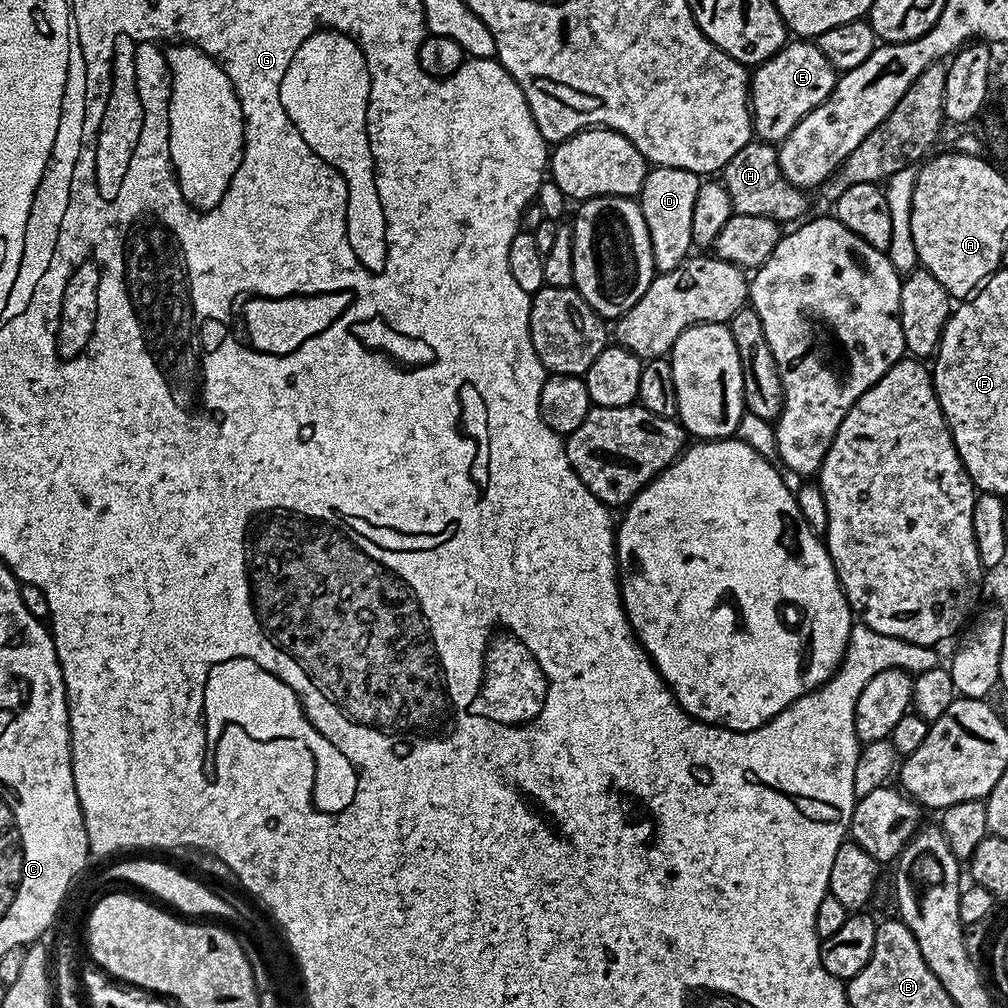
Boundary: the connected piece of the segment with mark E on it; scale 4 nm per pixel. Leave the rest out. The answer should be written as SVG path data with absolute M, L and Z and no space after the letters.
M814 42L796 43L800 44L785 44L764 63L755 65L750 76L752 131L765 142L786 139L800 119L810 114L810 110L817 108L832 93L838 79L837 69Z

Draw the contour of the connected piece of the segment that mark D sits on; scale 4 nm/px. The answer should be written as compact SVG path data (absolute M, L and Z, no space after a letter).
M649 167L638 193L642 218L646 218L646 230L650 234L650 246L657 273L674 270L688 259L693 251L690 225L694 219L694 198L698 198L702 180L697 173L685 168Z

